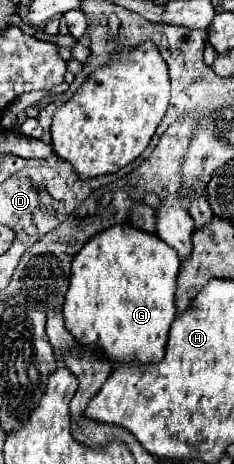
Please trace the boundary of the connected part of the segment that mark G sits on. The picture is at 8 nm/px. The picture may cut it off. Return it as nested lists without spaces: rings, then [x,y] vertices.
[[[129,223],[109,227],[101,235],[93,235],[85,247],[73,257],[69,289],[65,293],[63,317],[67,331],[85,345],[101,349],[107,359],[123,363],[151,363],[161,361],[169,327],[177,315],[175,309],[175,277],[179,273],[181,259],[165,241],[155,233],[141,231]]]

